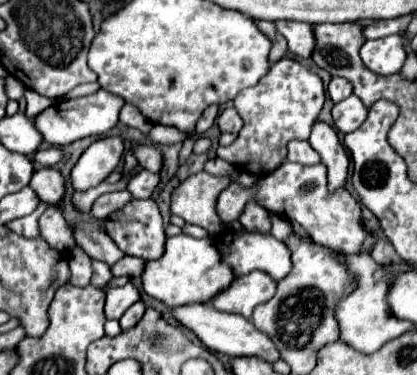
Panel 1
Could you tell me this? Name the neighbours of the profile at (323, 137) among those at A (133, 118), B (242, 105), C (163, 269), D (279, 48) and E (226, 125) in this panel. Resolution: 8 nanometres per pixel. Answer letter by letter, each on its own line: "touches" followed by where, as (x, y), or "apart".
A: apart
B: touches (311, 128)
C: apart
D: apart
E: apart

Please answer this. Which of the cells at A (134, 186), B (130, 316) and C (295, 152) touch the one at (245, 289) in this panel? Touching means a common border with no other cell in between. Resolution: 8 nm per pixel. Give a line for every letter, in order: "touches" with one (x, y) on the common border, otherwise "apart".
A: apart
B: apart
C: apart

